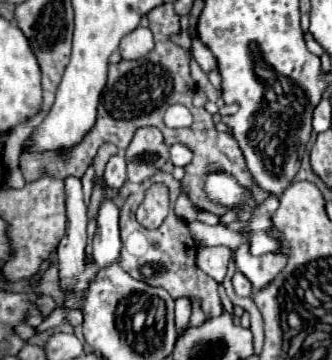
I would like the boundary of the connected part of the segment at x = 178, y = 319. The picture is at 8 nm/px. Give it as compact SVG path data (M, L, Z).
M183 297L177 299L175 301L175 327L177 329L185 327L187 321L189 321L189 317L191 317L191 301L183 299Z

